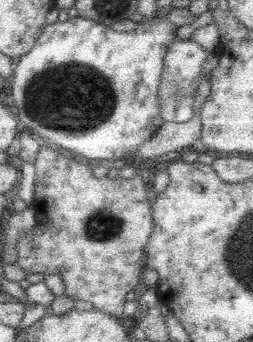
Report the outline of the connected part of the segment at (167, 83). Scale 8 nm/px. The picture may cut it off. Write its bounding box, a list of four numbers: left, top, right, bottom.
[157,37,207,123]

